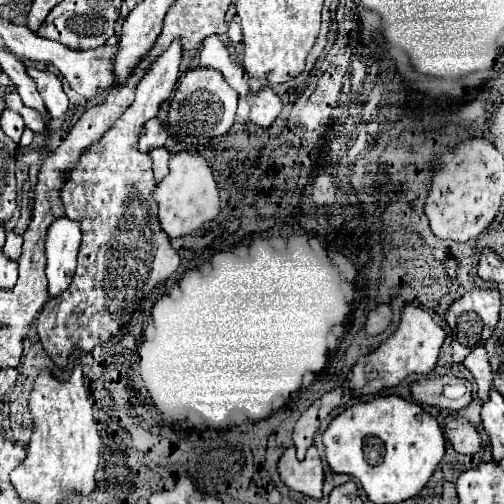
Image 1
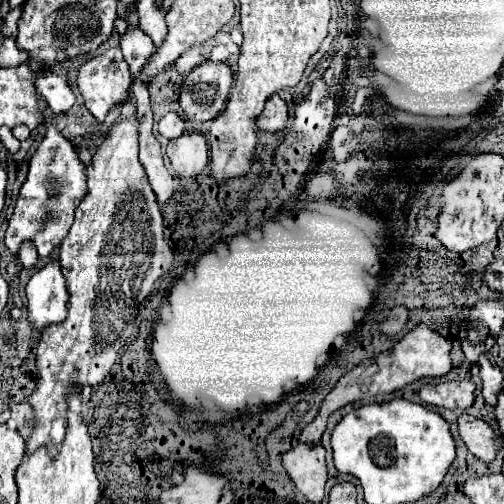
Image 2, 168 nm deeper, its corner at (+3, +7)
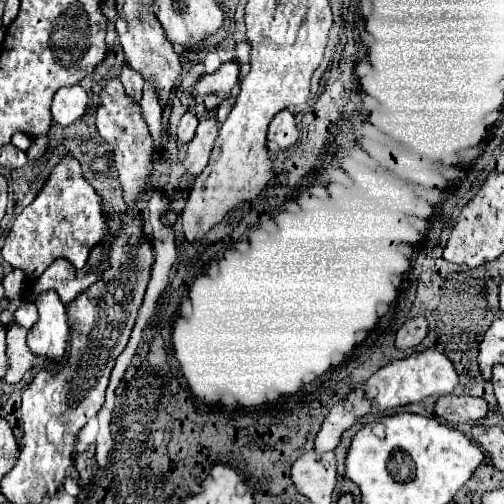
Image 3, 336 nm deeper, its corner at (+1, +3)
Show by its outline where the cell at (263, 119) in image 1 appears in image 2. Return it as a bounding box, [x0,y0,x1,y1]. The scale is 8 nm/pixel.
[257,94,287,132]

